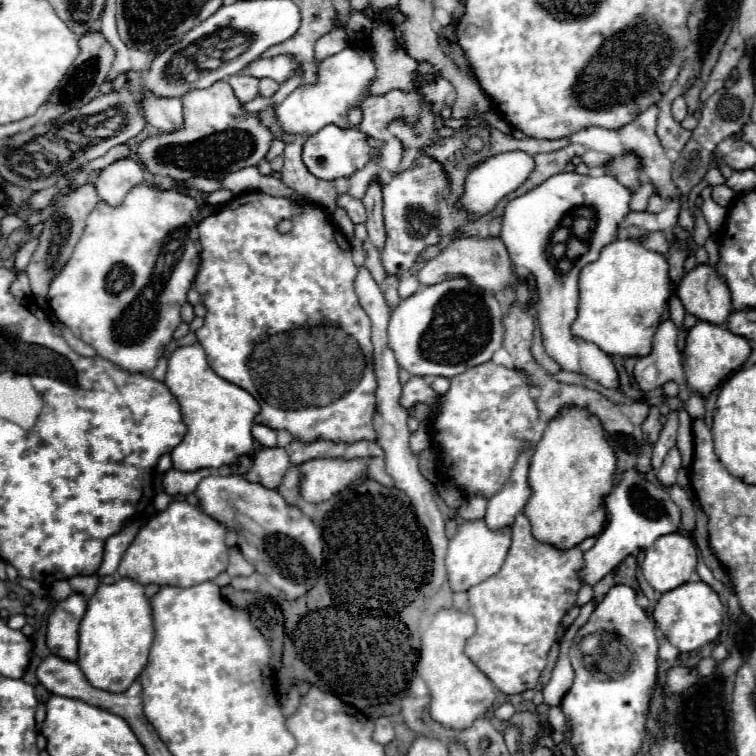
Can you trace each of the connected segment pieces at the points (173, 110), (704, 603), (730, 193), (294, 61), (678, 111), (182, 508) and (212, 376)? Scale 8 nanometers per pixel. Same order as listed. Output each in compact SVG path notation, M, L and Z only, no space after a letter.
M144 94L142 112L160 134L176 132L184 126L184 108L178 98L156 98L154 94Z
M686 582L670 592L664 592L654 608L654 620L664 638L676 646L680 652L694 652L706 642L712 642L721 632L724 607L718 594L700 582Z
M722 184L722 186L714 186L714 188L712 188L712 200L714 200L716 204L724 206L724 208L730 208L734 196L736 196L734 190L730 190L726 184Z
M280 54L274 58L258 58L244 68L244 74L256 78L272 78L278 84L284 84L300 70L300 60L292 54Z
M678 96L678 98L674 100L674 104L672 104L672 116L674 116L678 122L682 122L682 120L688 116L688 110L686 110L686 100L684 100L684 96Z
M174 500L164 512L152 516L136 534L134 542L122 556L118 574L132 578L140 584L158 586L196 586L214 580L228 566L228 548L224 544L228 528L206 516L200 508L184 500Z
M200 344L180 346L172 352L168 362L168 388L178 398L188 432L184 442L172 450L172 462L176 470L194 472L200 468L220 468L234 464L236 456L250 454L254 450L254 438L250 434L254 416L260 412L258 402L244 388L220 378L206 360Z

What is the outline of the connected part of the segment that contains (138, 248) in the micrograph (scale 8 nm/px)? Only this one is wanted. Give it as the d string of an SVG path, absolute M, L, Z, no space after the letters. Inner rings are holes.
M146 182L134 186L118 206L98 202L98 206L86 218L86 228L74 248L74 254L50 282L48 304L58 320L68 326L74 336L90 344L98 356L116 362L116 366L142 374L154 370L180 324L180 308L186 304L186 294L192 288L200 268L194 210L198 210L198 202L184 188L174 186L162 190ZM126 312L132 312L134 320L126 322Z

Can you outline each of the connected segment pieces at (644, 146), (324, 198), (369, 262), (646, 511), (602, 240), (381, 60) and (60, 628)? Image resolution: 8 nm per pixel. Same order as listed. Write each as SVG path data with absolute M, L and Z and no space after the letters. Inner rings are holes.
M650 106L630 124L620 126L616 132L622 144L642 158L642 172L646 172L646 176L654 182L656 192L664 194L666 198L672 198L680 192L676 190L676 184L670 178L672 160L666 156L666 150L656 136L656 118L658 108Z
M296 134L284 150L284 168L282 178L284 184L304 196L308 202L332 212L336 208L336 194L346 192L348 178L338 180L320 180L302 162L302 146L306 142L304 134Z
M364 242L364 250L366 250L366 262L364 262L364 264L368 266L372 278L374 278L378 284L382 284L382 282L388 278L388 274L386 274L384 266L382 266L380 254L378 254L376 250L372 250L372 244L370 244L370 242Z
M636 468L622 472L620 482L614 484L612 490L604 496L604 504L608 512L608 524L596 538L594 548L584 552L584 566L578 570L582 584L588 586L598 584L626 556L650 548L658 536L676 532L680 528L680 508L670 500L668 490L662 490L648 482L648 478Z
M560 172L534 190L510 200L504 208L502 216L502 232L500 238L508 248L510 260L516 266L524 266L530 270L536 278L536 290L538 290L538 304L536 304L536 318L542 332L542 344L544 350L552 360L556 360L562 370L566 372L582 372L592 382L608 388L618 390L618 370L606 352L602 352L596 344L588 344L582 338L576 338L570 332L572 322L576 320L576 308L578 308L578 274L582 266L588 262L594 262L600 254L600 250L610 244L616 238L618 222L630 212L630 190L622 186L616 178L606 174L588 174L580 176L576 172ZM578 208L590 208L594 212L596 226L590 234L590 238L578 238L584 242L582 252L570 252L568 244L564 246L564 252L554 254L554 232L560 226L562 218L572 214Z
M374 24L370 30L370 42L376 76L368 84L366 96L384 96L390 90L414 92L418 82L434 82L434 76L420 74L418 62L398 46L392 26Z
M70 594L48 616L48 648L66 660L76 660L78 654L78 628L88 608L88 600L82 594Z

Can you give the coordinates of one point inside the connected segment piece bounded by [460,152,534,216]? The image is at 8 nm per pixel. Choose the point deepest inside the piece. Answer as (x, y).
(487, 184)

